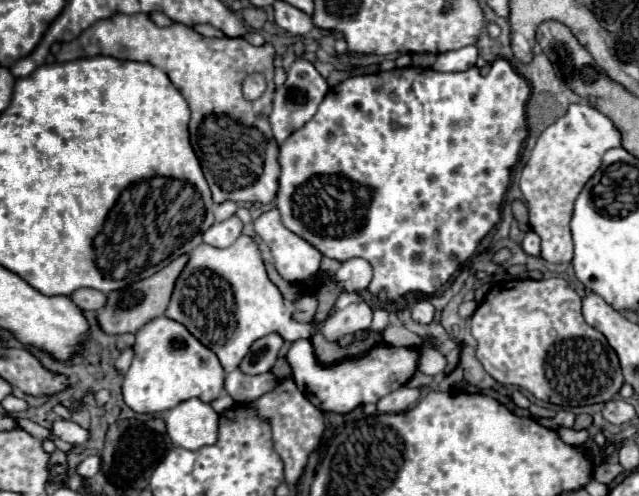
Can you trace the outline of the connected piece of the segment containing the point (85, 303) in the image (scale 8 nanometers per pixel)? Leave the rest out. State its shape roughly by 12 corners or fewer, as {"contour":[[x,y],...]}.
{"contour":[[79,288],[69,300],[81,310],[99,310],[105,294],[93,288]]}

